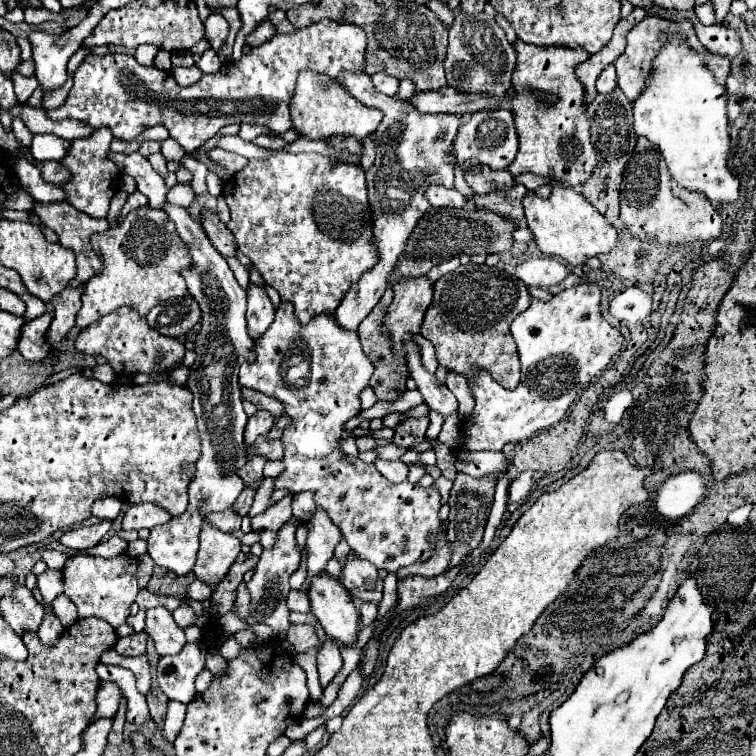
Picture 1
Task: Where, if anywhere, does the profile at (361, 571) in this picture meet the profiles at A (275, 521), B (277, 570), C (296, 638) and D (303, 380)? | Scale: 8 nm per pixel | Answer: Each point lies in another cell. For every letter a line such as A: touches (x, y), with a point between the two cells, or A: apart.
A: apart
B: apart
C: apart
D: touches (364, 560)

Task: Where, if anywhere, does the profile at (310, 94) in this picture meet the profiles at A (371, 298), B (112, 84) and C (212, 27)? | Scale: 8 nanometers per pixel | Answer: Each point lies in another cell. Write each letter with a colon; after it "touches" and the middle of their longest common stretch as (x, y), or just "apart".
A: touches (365, 105)
B: touches (295, 90)
C: apart

